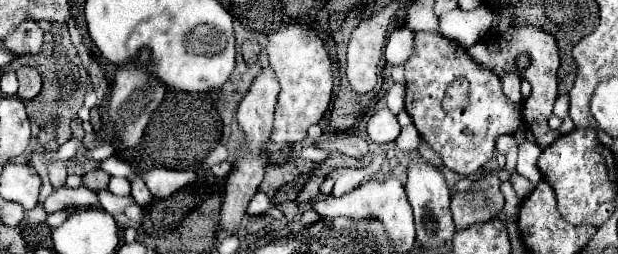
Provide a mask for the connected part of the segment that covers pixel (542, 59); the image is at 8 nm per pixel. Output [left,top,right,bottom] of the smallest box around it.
[467,25,561,149]

